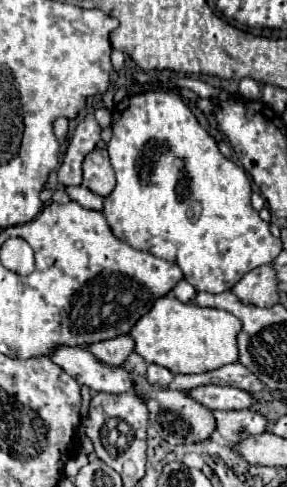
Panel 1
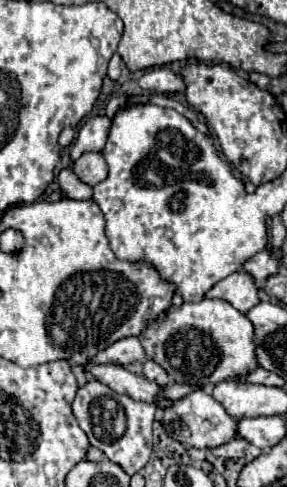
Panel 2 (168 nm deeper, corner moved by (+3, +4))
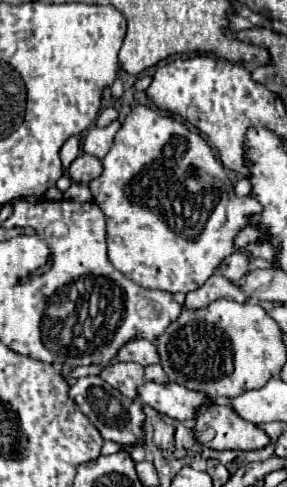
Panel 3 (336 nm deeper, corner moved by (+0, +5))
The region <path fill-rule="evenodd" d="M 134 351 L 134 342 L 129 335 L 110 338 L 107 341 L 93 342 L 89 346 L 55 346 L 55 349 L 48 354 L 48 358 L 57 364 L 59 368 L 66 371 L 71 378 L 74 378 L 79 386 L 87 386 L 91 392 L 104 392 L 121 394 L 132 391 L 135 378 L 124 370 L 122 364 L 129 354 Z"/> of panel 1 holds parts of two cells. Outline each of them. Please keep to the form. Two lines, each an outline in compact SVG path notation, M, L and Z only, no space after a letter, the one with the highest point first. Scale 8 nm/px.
M121 335L107 341L93 342L86 347L99 361L109 366L122 367L127 356L134 351L134 342L129 335Z
M55 346L48 358L91 392L121 394L132 391L135 378L119 366L109 366L95 358L84 346Z

